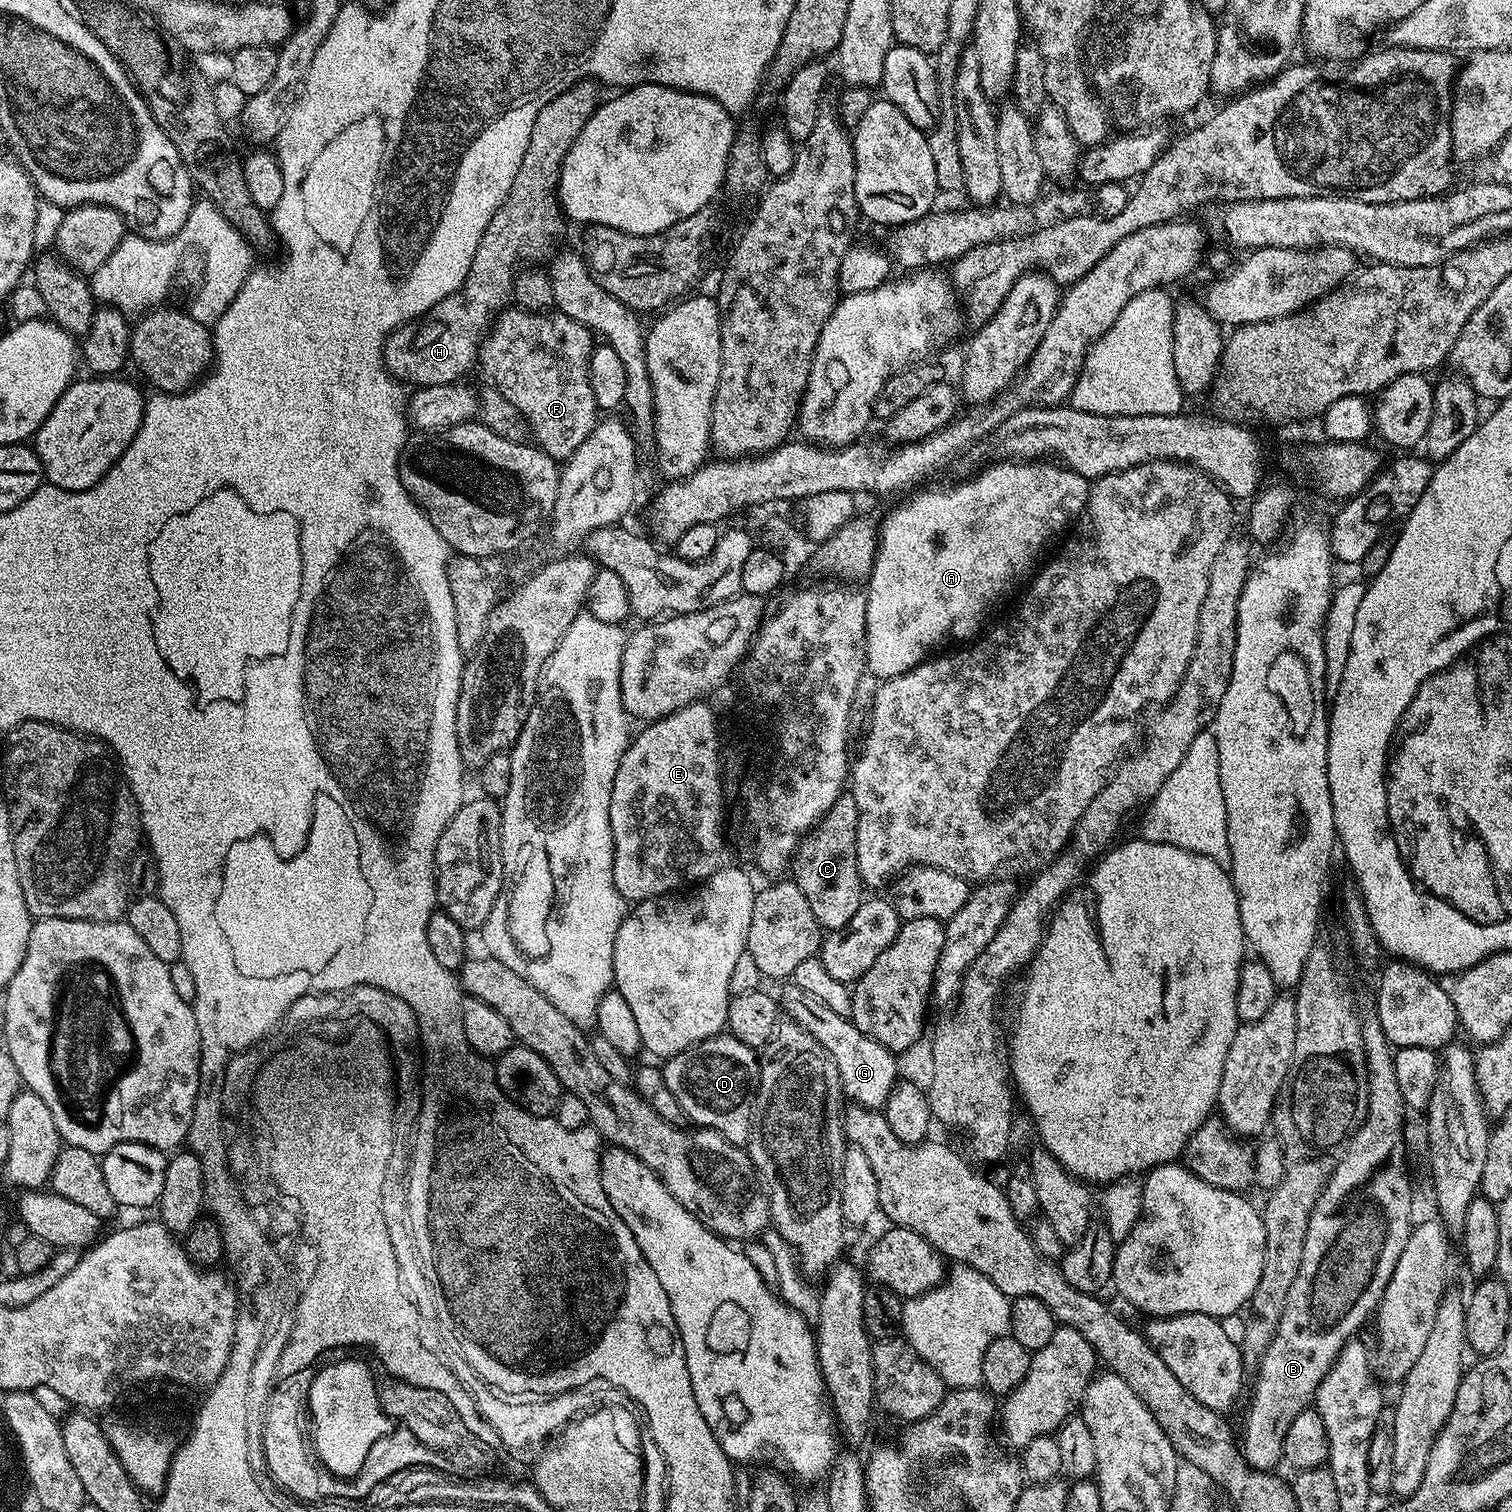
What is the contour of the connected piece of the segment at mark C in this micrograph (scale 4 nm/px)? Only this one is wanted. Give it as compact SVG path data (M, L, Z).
M842 794L826 810L826 814L804 833L790 865L791 879L802 890L806 902L821 929L831 930L846 926L862 903L860 871L856 861L858 838L858 806L850 794Z

